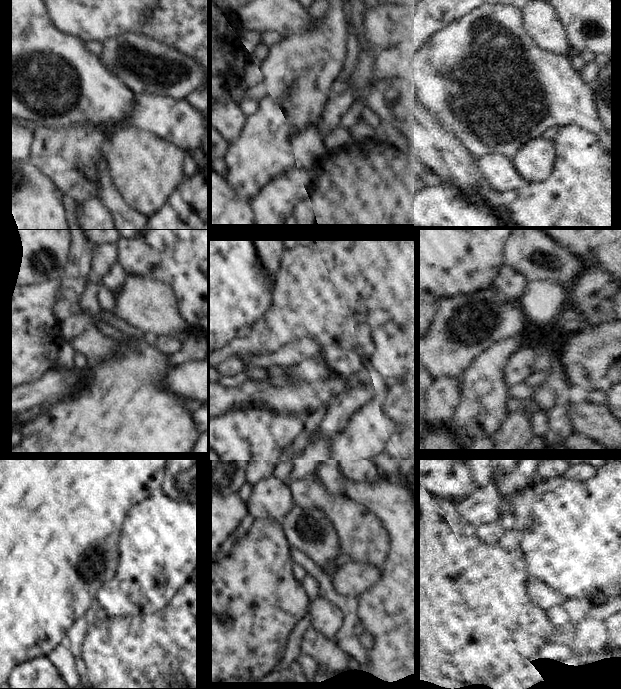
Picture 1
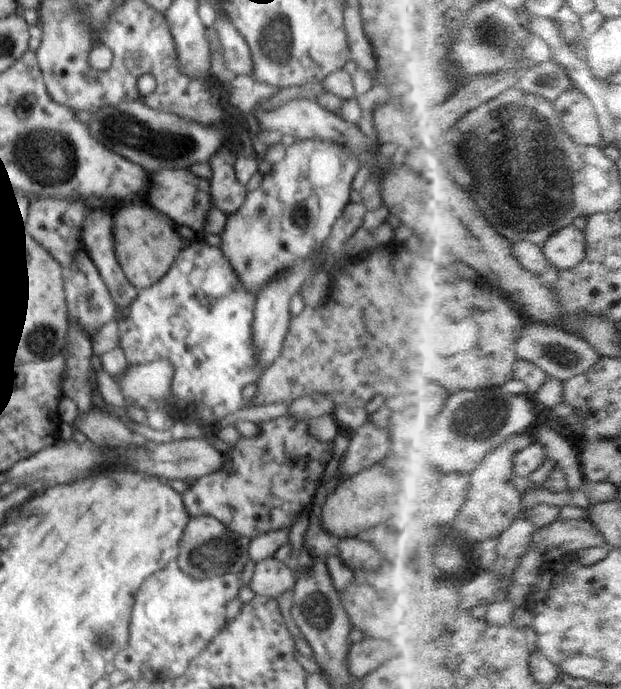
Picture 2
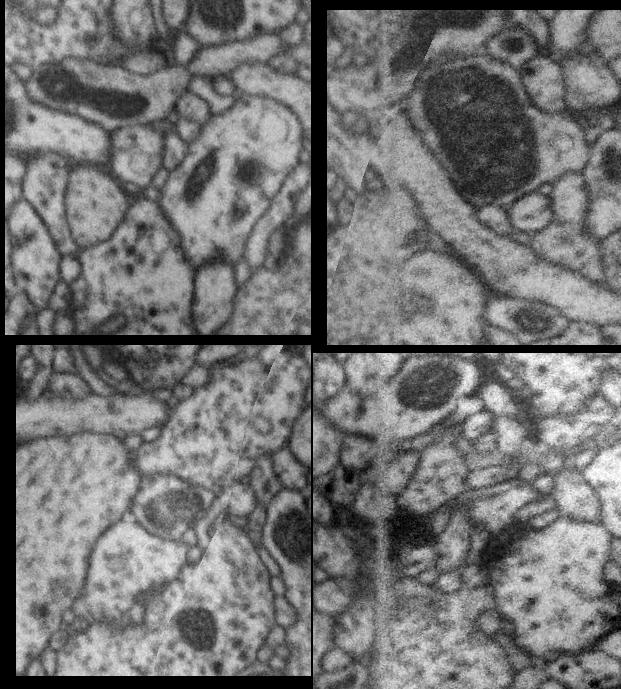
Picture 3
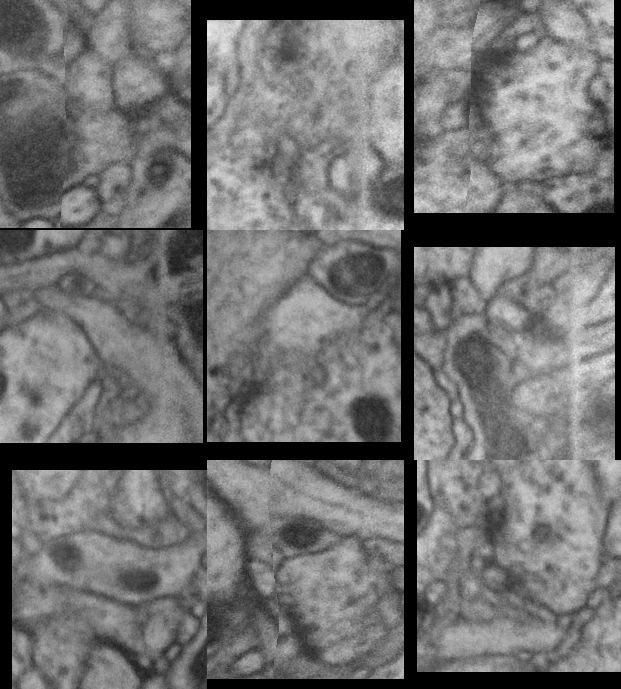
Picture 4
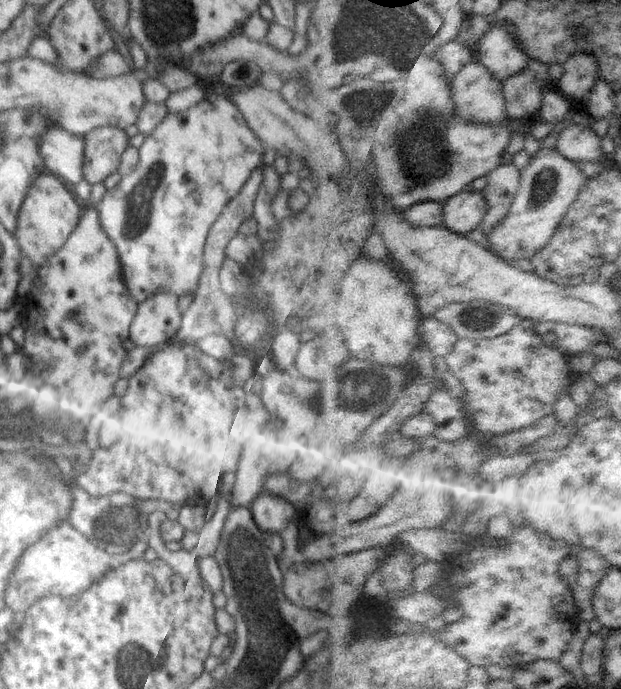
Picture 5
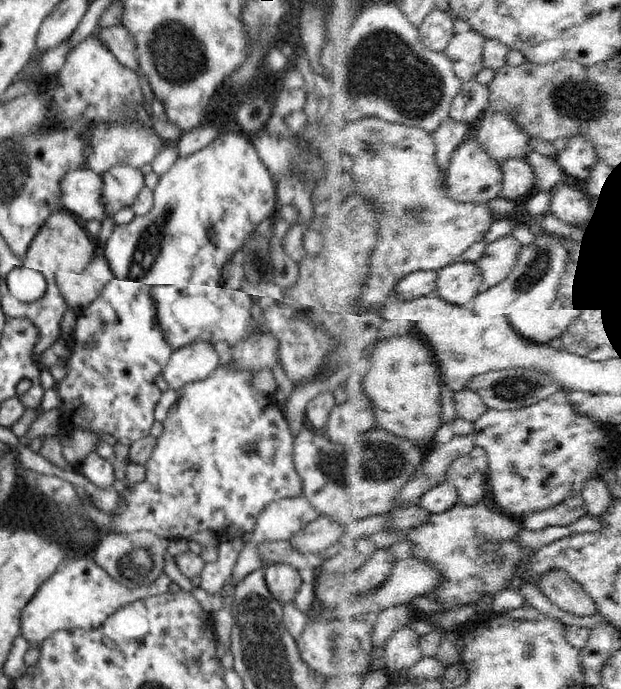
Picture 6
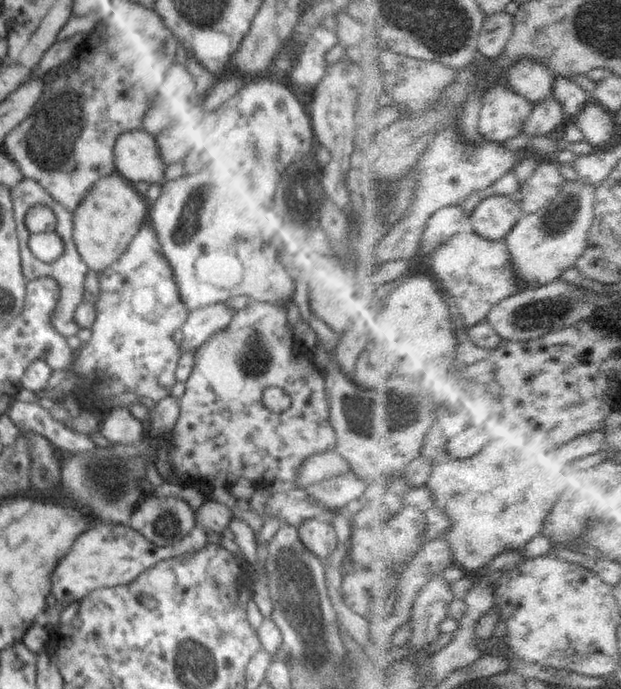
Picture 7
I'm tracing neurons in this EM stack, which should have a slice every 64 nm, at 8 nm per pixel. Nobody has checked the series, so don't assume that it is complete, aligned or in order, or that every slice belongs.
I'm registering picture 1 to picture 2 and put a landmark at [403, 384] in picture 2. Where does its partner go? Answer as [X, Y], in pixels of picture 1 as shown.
[384, 295]

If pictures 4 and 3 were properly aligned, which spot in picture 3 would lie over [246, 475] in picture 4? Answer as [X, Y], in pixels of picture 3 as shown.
[485, 240]

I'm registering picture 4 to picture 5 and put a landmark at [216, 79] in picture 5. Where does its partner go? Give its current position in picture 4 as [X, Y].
[53, 290]

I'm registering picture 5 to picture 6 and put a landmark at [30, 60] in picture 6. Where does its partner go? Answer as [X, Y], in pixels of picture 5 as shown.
[17, 25]

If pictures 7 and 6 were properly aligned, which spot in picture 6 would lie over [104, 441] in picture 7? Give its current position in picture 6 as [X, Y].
[77, 481]

